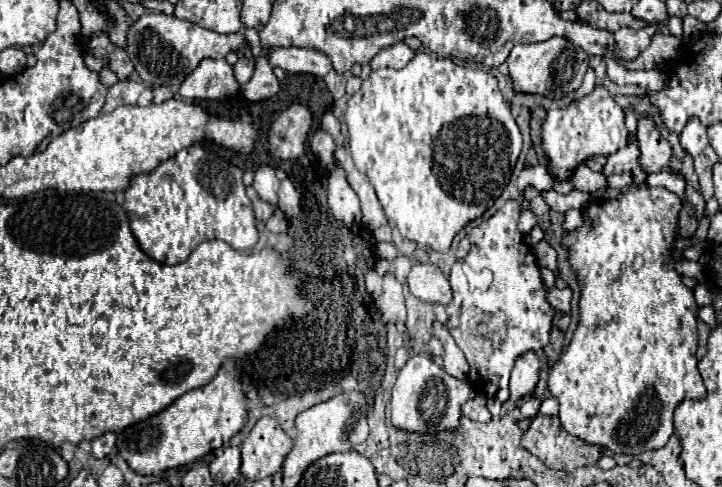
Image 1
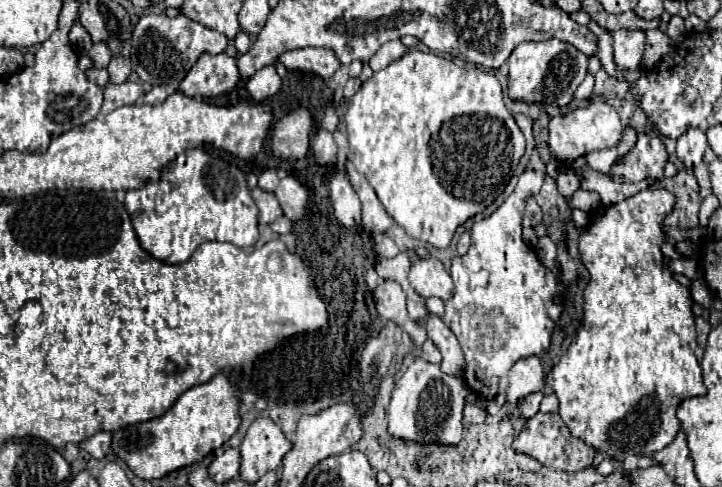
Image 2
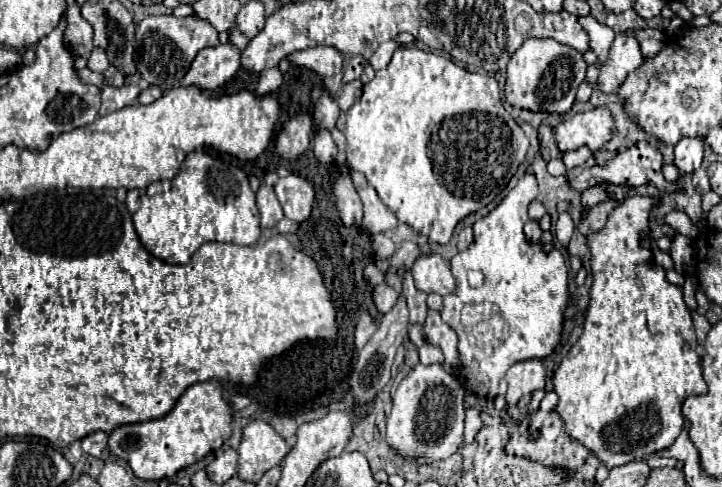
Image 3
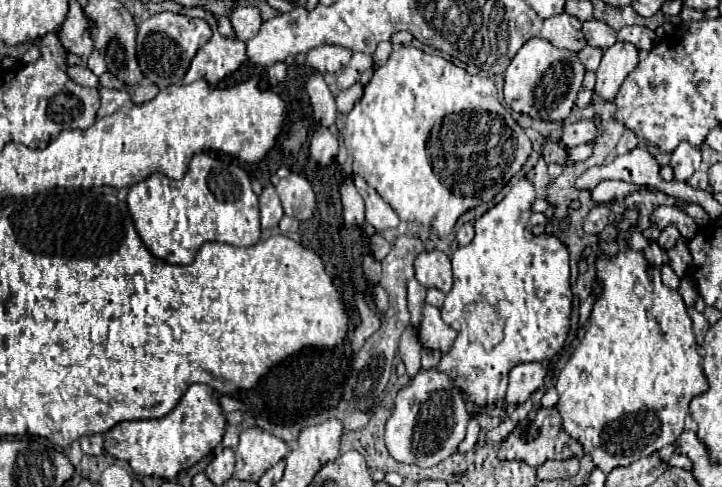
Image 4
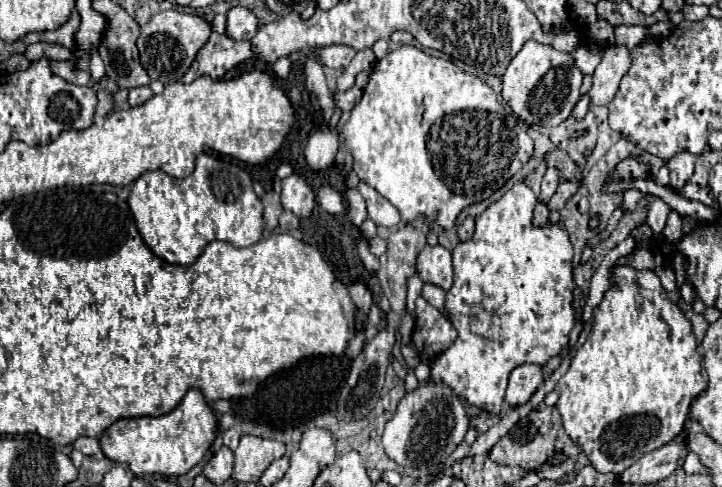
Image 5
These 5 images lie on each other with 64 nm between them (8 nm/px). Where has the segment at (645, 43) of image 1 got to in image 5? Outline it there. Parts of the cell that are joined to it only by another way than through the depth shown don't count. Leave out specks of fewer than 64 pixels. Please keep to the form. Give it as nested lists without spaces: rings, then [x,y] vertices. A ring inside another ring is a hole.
[[[608,46],[604,50],[602,62],[594,70],[594,84],[590,88],[592,104],[610,104],[616,96],[620,80],[632,66],[632,54],[626,46]]]

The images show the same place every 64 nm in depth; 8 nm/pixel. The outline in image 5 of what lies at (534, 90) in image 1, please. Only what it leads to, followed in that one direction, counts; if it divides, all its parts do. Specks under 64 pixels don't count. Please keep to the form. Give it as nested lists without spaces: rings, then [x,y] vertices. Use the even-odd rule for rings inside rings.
[[[528,40],[506,68],[502,84],[502,98],[526,124],[558,126],[570,116],[580,98],[582,72],[574,64],[574,56],[570,52],[560,52],[548,44]]]

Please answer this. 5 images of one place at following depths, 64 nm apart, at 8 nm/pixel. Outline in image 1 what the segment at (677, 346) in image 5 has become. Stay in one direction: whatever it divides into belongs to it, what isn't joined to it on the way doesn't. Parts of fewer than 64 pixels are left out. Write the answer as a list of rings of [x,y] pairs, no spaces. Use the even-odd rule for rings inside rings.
[[[628,184],[628,186],[620,188],[620,196],[614,200],[602,198],[602,200],[594,200],[594,202],[586,204],[582,208],[584,224],[578,230],[562,236],[562,248],[568,250],[568,262],[570,262],[572,270],[576,272],[576,280],[580,286],[580,320],[578,320],[578,328],[574,330],[566,352],[560,356],[560,360],[550,370],[548,390],[560,402],[560,422],[568,434],[578,436],[578,438],[586,440],[588,444],[604,446],[614,454],[640,454],[644,450],[656,450],[656,448],[664,446],[674,432],[674,424],[672,424],[674,408],[684,398],[692,398],[692,400],[706,398],[706,388],[702,384],[702,378],[698,372],[698,360],[696,360],[698,304],[694,300],[692,290],[682,284],[682,276],[676,272],[678,258],[674,256],[674,250],[672,250],[674,240],[678,236],[678,212],[680,210],[682,210],[682,200],[674,192],[670,192],[666,188],[648,188],[648,186]],[[654,386],[656,386],[656,418],[654,418]]]

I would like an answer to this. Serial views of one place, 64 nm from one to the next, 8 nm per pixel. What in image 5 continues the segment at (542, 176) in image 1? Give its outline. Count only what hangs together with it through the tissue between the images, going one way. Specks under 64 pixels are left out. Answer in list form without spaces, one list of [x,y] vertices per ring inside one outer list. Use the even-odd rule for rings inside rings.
[[[524,182],[514,184],[498,202],[476,218],[476,232],[468,242],[452,250],[454,284],[446,294],[446,318],[458,332],[456,342],[442,352],[432,366],[432,380],[442,380],[468,404],[488,412],[501,412],[508,385],[508,374],[520,364],[544,366],[566,344],[576,324],[572,308],[572,244],[558,226],[532,226],[536,194]]]

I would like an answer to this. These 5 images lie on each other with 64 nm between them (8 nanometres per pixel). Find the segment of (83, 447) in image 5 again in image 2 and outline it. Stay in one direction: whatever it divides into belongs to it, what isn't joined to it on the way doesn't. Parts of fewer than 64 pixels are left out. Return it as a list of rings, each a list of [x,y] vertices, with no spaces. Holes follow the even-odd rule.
[[[98,432],[92,438],[88,438],[84,444],[86,452],[94,458],[104,458],[110,452],[110,446],[112,446],[112,434],[110,432]]]

